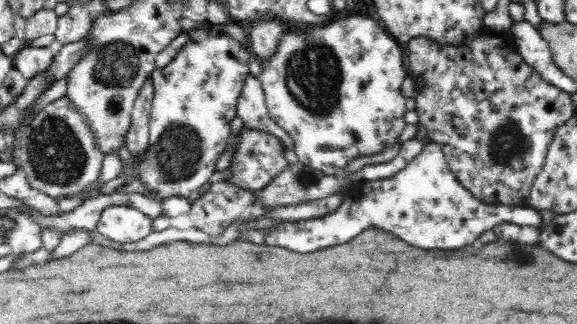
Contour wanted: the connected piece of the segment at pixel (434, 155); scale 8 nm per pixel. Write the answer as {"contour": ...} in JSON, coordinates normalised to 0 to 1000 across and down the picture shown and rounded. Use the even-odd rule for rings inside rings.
{"contour":[[[745,438],[735,448],[730,472],[724,472],[695,528],[683,534],[678,546],[620,568],[612,596],[598,599],[594,627],[575,660],[510,685],[490,682],[475,701],[458,707],[461,719],[458,753],[503,769],[515,781],[539,781],[560,762],[601,750],[629,713],[653,704],[655,713],[692,731],[695,744],[726,769],[792,769],[820,744],[830,744],[837,719],[854,707],[860,694],[893,688],[905,701],[910,694],[934,701],[943,694],[939,679],[934,648],[927,648],[922,636],[879,636],[830,620],[797,568],[773,500],[766,454],[754,438]]]}

